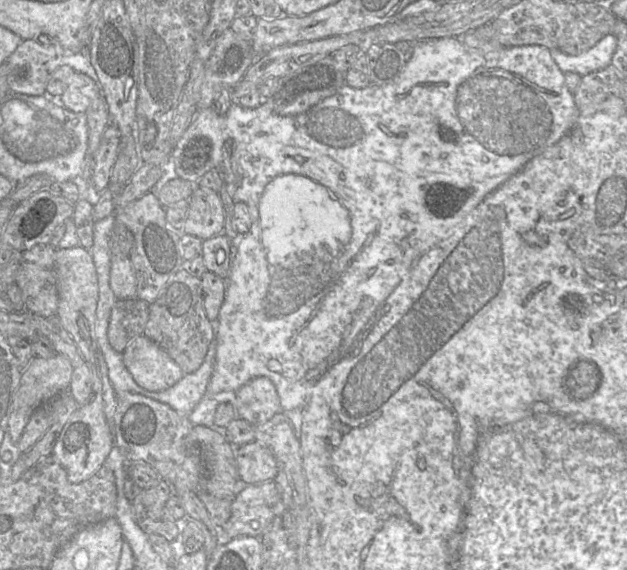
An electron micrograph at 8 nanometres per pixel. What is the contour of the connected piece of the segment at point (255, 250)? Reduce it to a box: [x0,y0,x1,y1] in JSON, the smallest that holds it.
[87,37,580,416]

